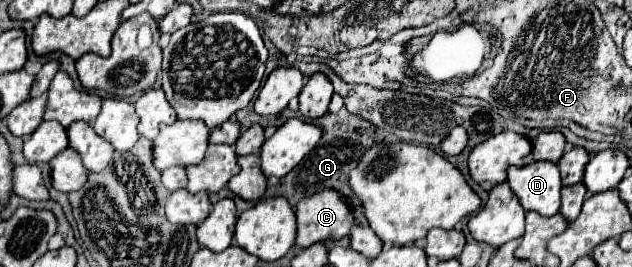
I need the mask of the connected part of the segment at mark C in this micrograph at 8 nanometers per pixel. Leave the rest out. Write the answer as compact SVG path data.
M321 191L313 199L303 199L297 205L297 235L295 245L305 249L327 239L349 235L353 215L337 191Z

